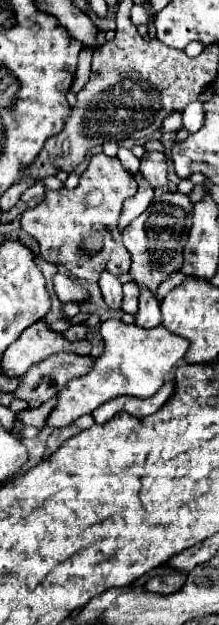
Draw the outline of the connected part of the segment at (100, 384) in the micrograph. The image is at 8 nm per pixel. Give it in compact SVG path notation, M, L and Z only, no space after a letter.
M106 320L100 326L100 334L106 342L102 356L96 358L94 368L88 374L72 378L66 388L60 390L58 404L48 416L48 426L62 428L84 414L92 414L100 404L122 394L138 398L156 394L156 390L172 378L174 366L184 358L190 346L186 338L172 334L162 324L156 328L142 328L136 324L124 324L122 320Z

